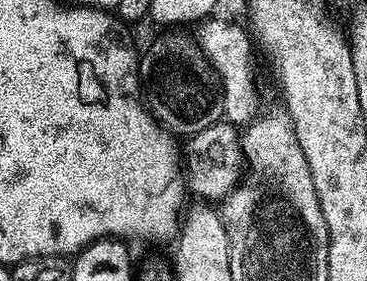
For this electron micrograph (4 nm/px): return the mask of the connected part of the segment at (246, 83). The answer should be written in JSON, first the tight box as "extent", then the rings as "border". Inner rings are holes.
{"extent":[195,16,258,124],"border":[[[209,16],[195,27],[196,42],[220,77],[218,85],[224,103],[223,117],[233,124],[242,124],[251,119],[258,108],[252,80],[252,44],[242,27],[216,17]]]}

